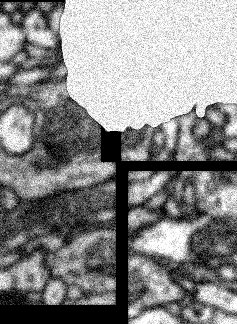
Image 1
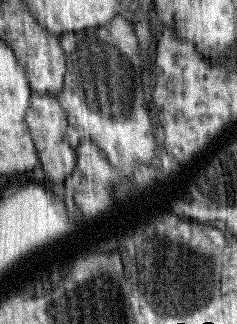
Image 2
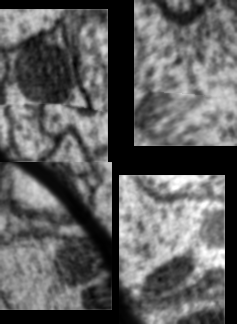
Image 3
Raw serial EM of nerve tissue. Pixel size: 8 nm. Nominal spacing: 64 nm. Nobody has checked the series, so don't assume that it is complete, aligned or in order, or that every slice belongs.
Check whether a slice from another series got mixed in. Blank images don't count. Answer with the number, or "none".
1

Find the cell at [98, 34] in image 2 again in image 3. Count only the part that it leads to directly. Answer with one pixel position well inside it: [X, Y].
[42, 88]

